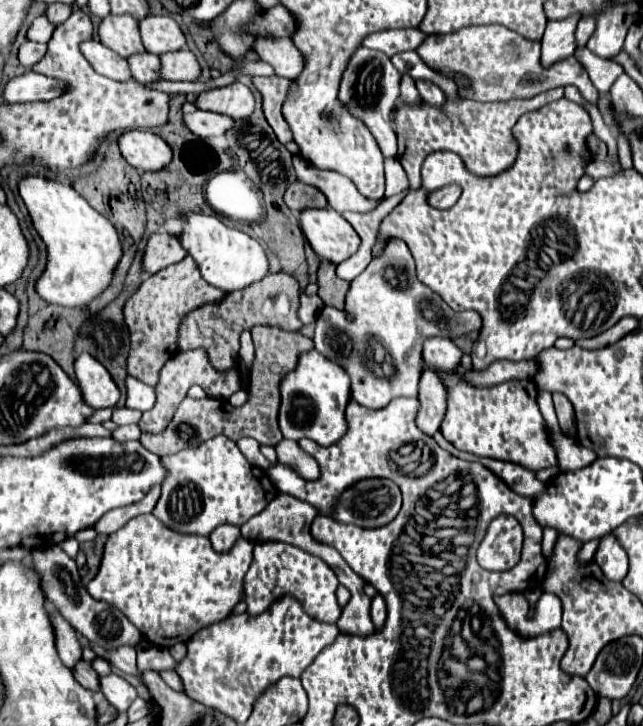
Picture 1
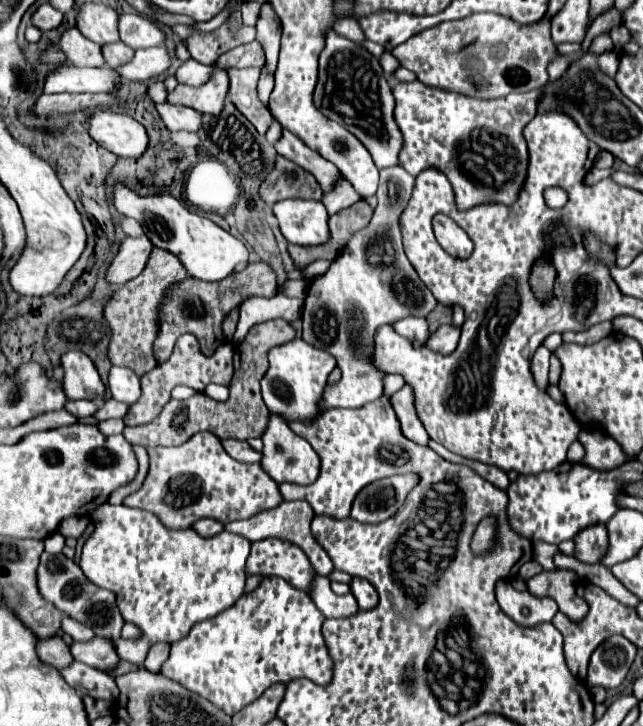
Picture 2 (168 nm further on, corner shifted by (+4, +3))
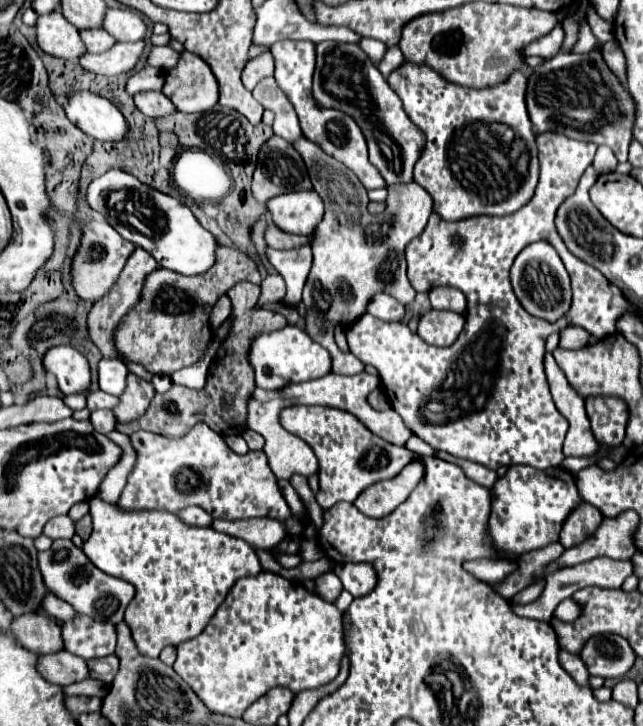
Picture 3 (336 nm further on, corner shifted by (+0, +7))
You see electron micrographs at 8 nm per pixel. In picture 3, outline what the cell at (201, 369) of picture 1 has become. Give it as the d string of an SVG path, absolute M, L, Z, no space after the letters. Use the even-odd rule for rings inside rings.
M128 373L126 377L126 389L118 397L118 405L112 409L116 421L126 423L136 419L140 413L146 413L150 399L154 397L154 387L150 381L138 379L134 373Z

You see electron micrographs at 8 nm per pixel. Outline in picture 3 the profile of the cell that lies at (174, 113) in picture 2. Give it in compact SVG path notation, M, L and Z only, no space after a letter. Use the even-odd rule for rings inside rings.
M140 91L134 95L134 103L148 117L164 117L174 111L172 101L168 101L160 91Z

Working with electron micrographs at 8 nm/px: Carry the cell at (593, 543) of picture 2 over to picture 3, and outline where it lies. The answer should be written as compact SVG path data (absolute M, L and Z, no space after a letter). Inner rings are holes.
M582 501L566 517L566 523L562 525L562 531L560 531L560 543L566 549L582 543L586 537L590 537L590 533L594 533L594 529L600 525L602 519L604 517L596 511L596 507Z

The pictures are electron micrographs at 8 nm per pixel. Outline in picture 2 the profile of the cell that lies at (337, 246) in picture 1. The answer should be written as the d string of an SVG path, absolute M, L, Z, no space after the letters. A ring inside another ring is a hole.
M286 199L272 207L280 221L280 231L296 245L324 245L330 239L328 211L322 201Z

